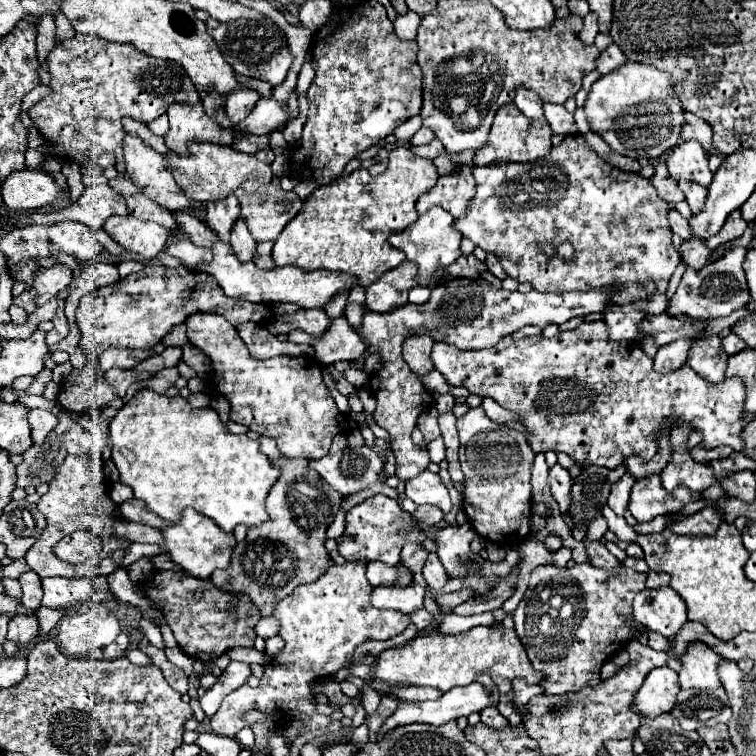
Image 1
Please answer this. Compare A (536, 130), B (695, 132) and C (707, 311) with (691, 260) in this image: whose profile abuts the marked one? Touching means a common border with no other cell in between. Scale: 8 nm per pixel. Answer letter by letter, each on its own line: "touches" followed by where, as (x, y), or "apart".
A: apart
B: apart
C: touches (697, 269)

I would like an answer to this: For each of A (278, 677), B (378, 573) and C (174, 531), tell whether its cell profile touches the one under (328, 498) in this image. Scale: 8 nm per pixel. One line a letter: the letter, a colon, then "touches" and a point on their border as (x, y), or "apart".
A: touches (301, 584)
B: apart
C: touches (230, 562)

